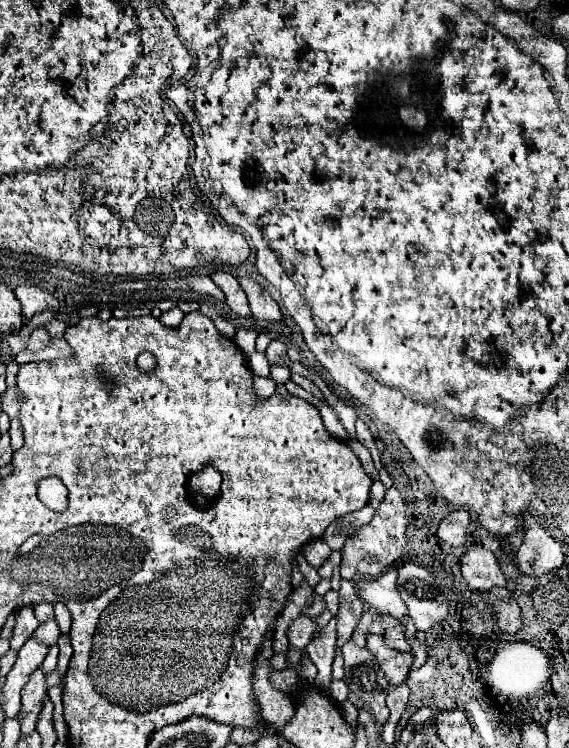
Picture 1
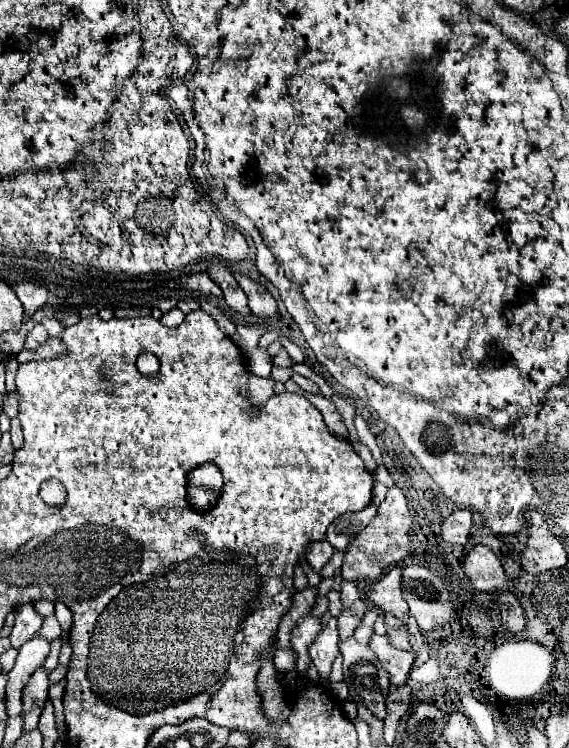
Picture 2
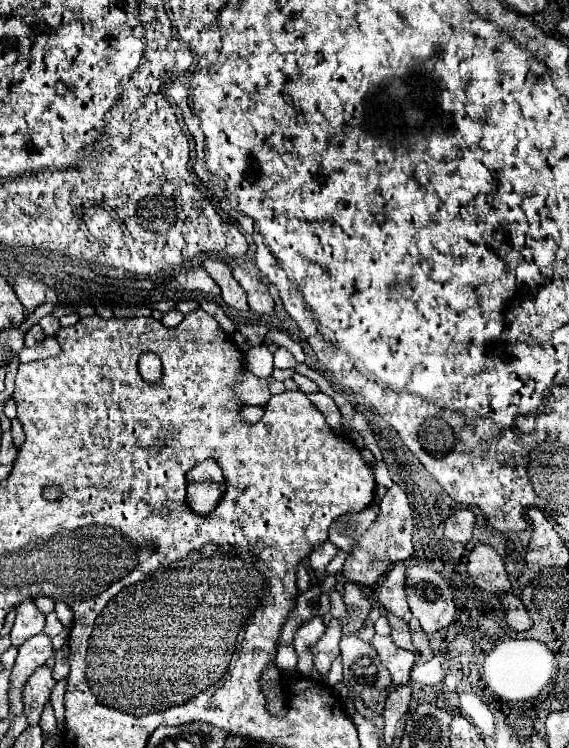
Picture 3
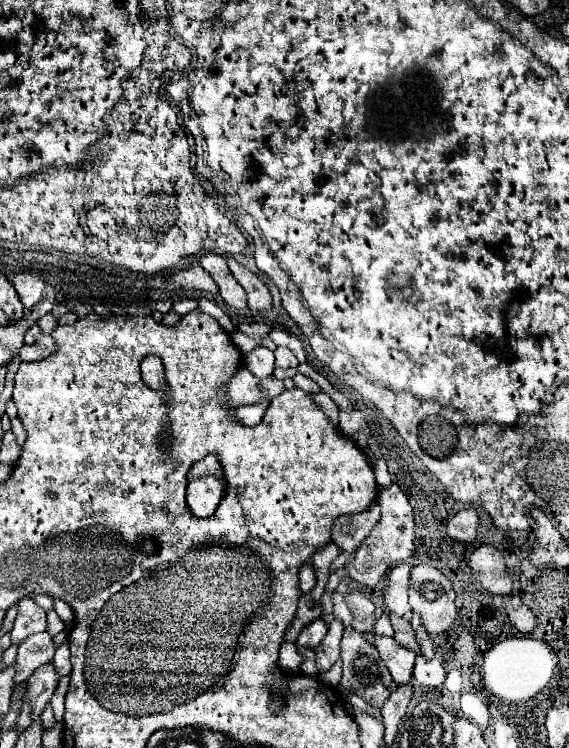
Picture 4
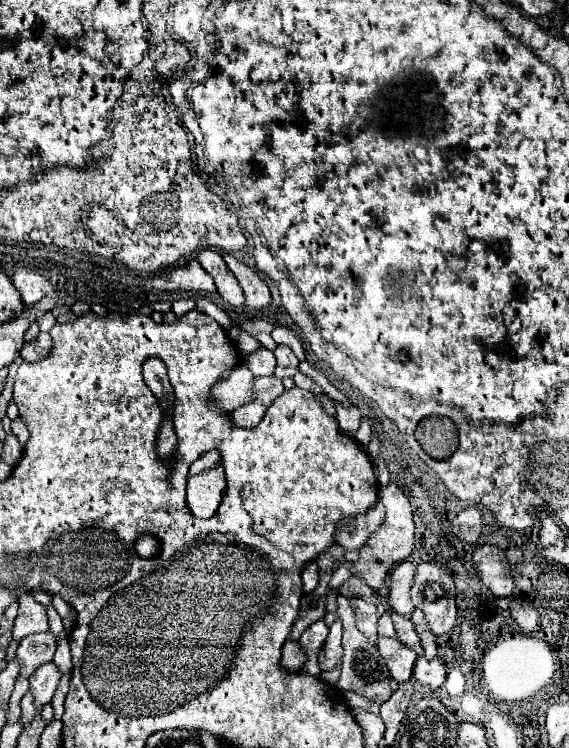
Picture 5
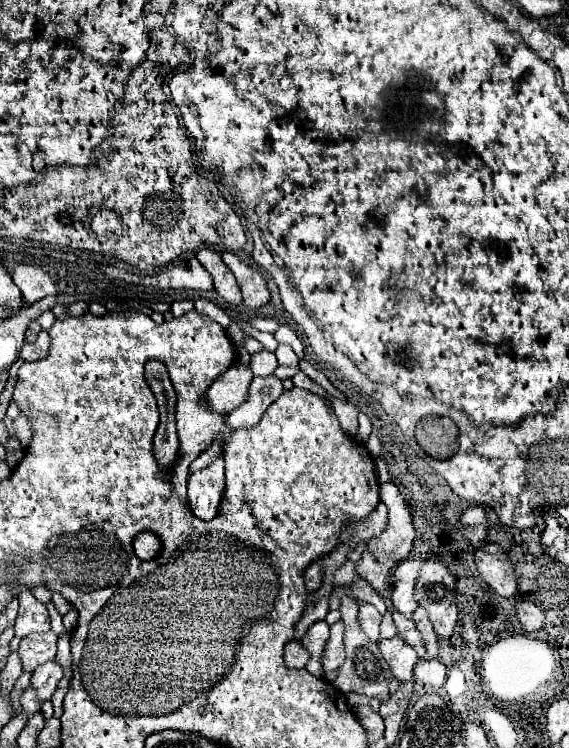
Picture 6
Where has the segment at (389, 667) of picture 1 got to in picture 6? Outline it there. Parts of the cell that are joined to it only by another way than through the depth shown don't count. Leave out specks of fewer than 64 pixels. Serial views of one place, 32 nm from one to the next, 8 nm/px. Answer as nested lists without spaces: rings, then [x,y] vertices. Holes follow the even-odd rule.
[[[400,636],[390,638],[390,640],[380,640],[378,646],[380,646],[384,660],[388,660],[388,664],[390,664],[392,676],[400,682],[412,680],[412,670],[418,662],[416,650],[412,646],[408,646],[404,640],[400,640]]]

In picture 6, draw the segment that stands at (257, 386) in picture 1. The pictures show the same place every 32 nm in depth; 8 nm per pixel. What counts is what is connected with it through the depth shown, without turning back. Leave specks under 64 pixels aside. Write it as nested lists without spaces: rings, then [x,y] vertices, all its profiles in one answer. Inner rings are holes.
[[[232,364],[224,376],[220,376],[210,388],[208,388],[208,402],[210,406],[226,416],[230,414],[234,408],[238,408],[244,400],[248,400],[248,388],[250,388],[250,382],[252,382],[254,374],[252,370],[246,366],[246,364]]]

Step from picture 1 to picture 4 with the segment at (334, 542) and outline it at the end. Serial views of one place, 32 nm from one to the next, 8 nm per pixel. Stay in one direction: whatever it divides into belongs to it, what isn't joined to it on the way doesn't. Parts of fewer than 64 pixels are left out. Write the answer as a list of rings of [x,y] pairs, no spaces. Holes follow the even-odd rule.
[[[374,502],[368,510],[362,514],[346,514],[334,520],[332,526],[332,542],[346,552],[354,552],[360,542],[368,536],[368,532],[376,526],[380,520],[380,504]]]

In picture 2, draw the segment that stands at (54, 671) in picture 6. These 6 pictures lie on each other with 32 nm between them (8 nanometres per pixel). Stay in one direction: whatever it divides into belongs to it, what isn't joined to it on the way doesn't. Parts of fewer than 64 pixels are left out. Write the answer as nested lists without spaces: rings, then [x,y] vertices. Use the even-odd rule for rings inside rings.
[[[38,668],[30,676],[30,682],[22,690],[24,708],[22,708],[20,716],[24,718],[24,732],[34,730],[38,726],[38,718],[40,718],[40,712],[44,708],[44,700],[48,698],[48,688],[50,688],[48,672],[44,668]]]

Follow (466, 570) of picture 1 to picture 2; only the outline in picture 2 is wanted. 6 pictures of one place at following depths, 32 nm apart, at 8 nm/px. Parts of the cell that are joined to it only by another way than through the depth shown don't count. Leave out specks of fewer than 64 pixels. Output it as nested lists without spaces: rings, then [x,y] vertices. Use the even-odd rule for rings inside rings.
[[[474,546],[464,558],[464,574],[472,588],[482,592],[494,592],[496,588],[508,588],[506,574],[498,556],[486,546]]]

